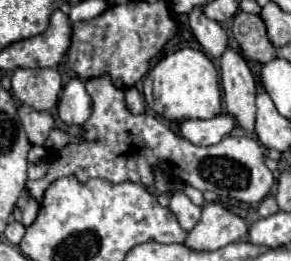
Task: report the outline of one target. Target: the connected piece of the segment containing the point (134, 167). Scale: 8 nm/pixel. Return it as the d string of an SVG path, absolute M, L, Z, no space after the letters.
M109 76L91 78L85 82L85 86L93 100L91 118L83 124L85 142L67 144L55 152L55 158L51 156L51 168L45 178L27 180L27 188L33 198L41 200L43 192L53 180L69 174L81 182L89 178L105 178L109 182L133 180L143 186L151 186L157 170L169 172L177 180L183 180L201 192L219 192L219 188L227 190L227 196L245 204L259 204L271 194L275 186L273 172L265 166L263 150L251 136L227 136L215 146L195 146L189 140L173 134L165 124L149 114L129 114L125 108L123 90L115 88Z

